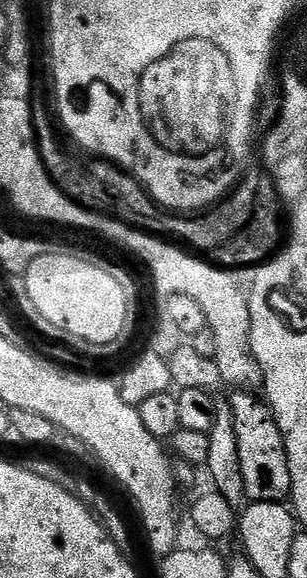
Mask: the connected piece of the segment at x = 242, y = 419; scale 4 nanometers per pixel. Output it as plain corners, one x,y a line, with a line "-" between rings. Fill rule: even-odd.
251,391
230,394
233,423
237,431
237,455
241,455
241,479
245,479
244,498
248,502
286,502
291,496
291,472
285,451
283,433
271,413
271,406
262,396

